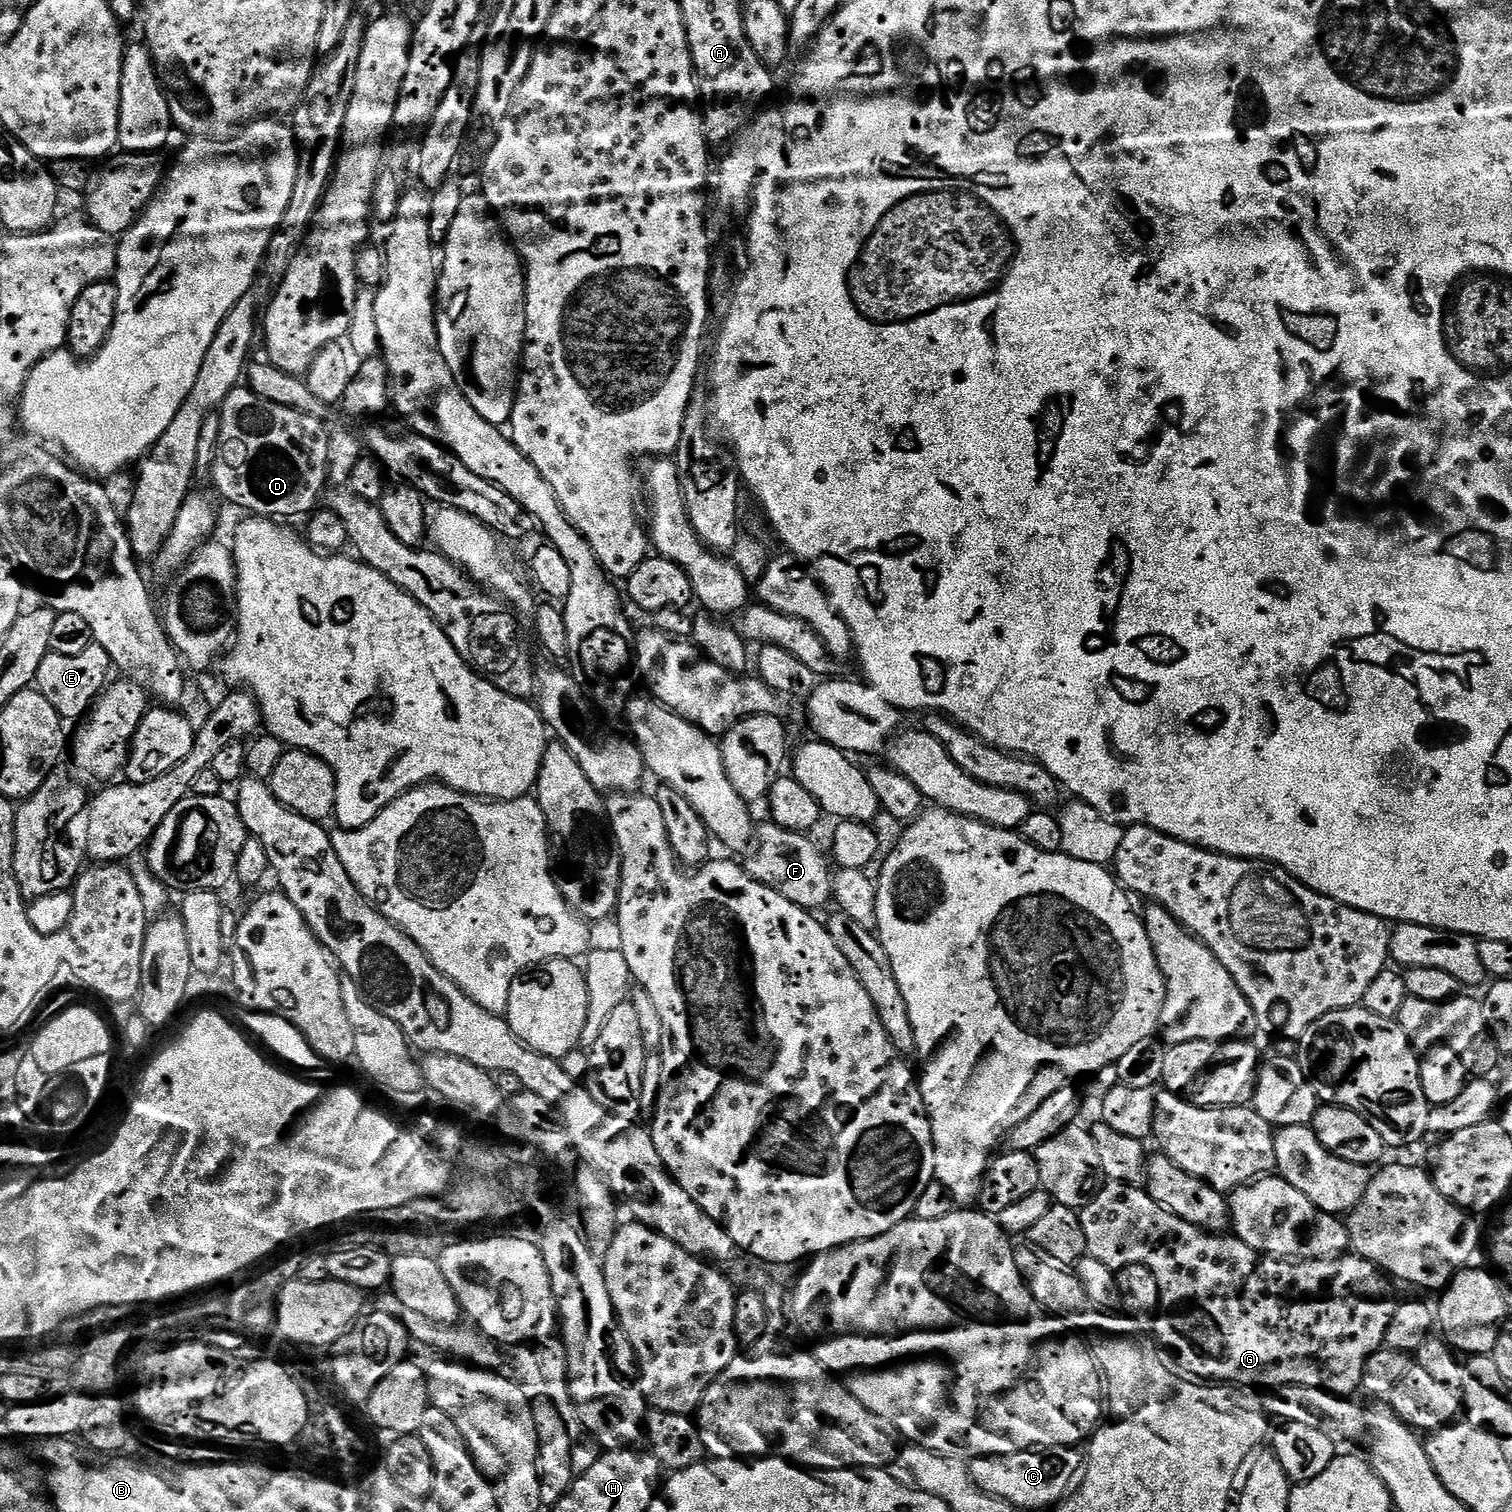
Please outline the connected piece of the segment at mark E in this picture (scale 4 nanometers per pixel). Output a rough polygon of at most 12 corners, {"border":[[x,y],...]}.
{"border":[[48,651],[35,689],[61,721],[87,717],[109,683],[110,654]]}

